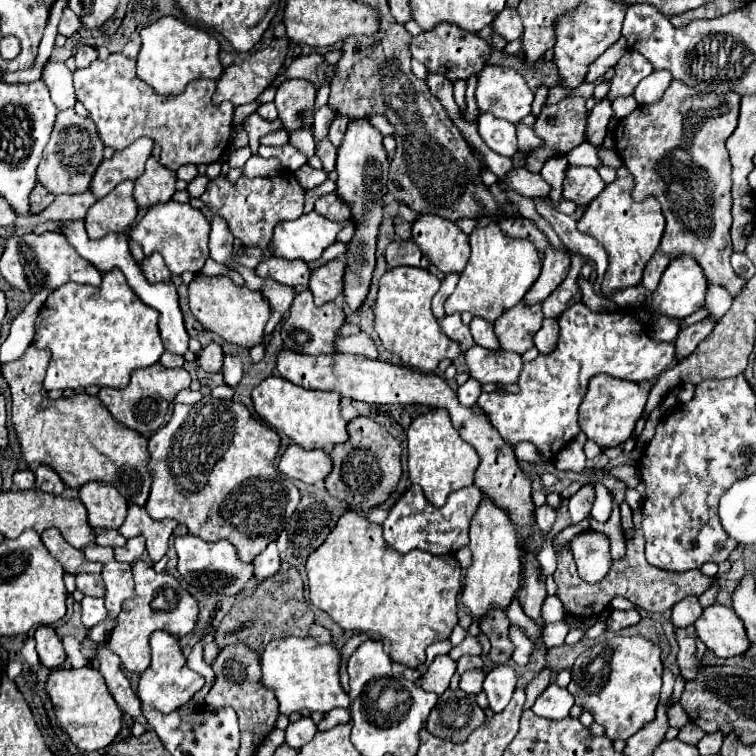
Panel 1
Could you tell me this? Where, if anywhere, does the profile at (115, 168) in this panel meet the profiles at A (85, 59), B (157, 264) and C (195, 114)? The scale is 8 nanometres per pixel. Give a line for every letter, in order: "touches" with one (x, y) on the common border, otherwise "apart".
A: apart
B: apart
C: touches (135, 141)

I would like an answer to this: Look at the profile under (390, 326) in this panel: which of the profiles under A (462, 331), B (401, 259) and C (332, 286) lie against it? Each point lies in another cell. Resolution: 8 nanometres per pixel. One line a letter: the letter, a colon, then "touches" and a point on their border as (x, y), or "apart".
A: touches (449, 337)
B: touches (408, 265)
C: apart

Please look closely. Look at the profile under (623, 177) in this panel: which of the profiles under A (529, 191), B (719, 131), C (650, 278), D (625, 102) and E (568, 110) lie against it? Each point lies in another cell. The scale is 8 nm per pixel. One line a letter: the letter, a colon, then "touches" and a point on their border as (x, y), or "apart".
A: apart
B: touches (645, 199)
C: touches (646, 264)
D: apart
E: apart

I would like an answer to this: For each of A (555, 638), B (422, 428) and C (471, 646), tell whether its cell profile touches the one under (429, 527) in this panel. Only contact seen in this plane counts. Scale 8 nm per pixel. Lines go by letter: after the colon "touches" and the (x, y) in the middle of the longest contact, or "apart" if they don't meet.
A: apart
B: touches (446, 500)
C: apart

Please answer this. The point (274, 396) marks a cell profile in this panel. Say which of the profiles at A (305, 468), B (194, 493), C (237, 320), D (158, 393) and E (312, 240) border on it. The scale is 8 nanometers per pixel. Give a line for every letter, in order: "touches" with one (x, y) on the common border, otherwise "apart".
A: touches (309, 449)
B: touches (270, 426)
C: apart
D: apart
E: apart

